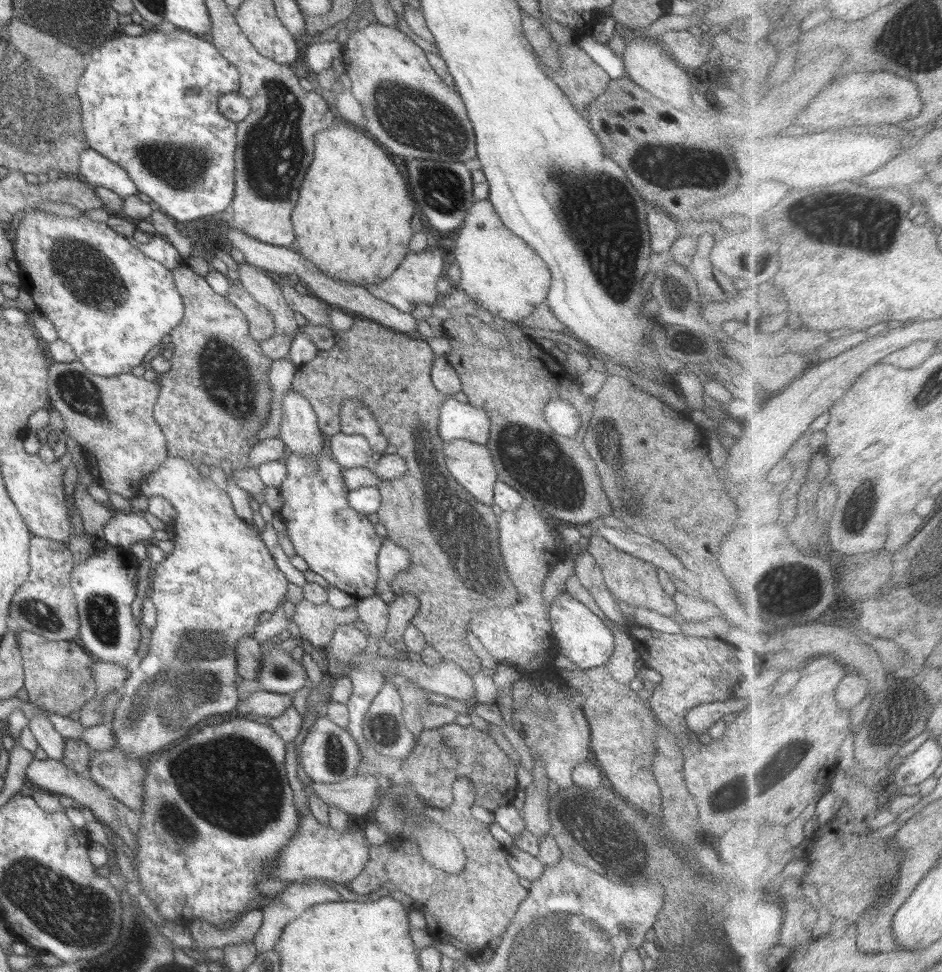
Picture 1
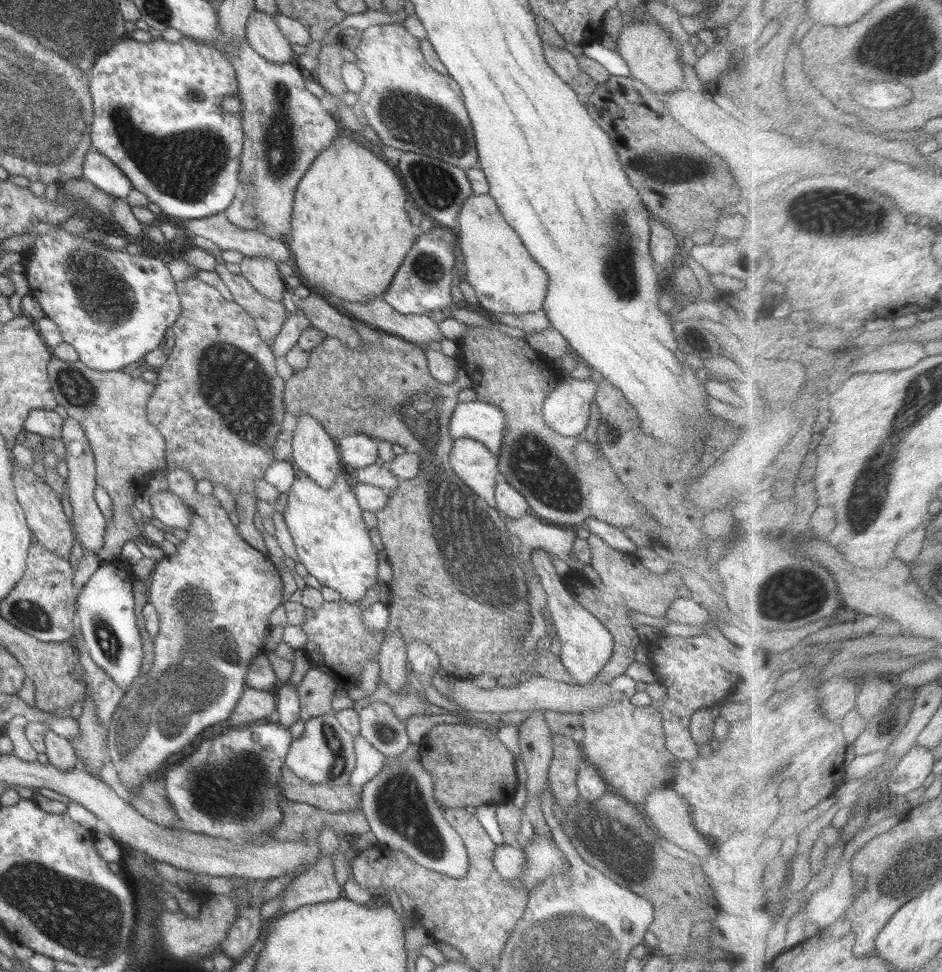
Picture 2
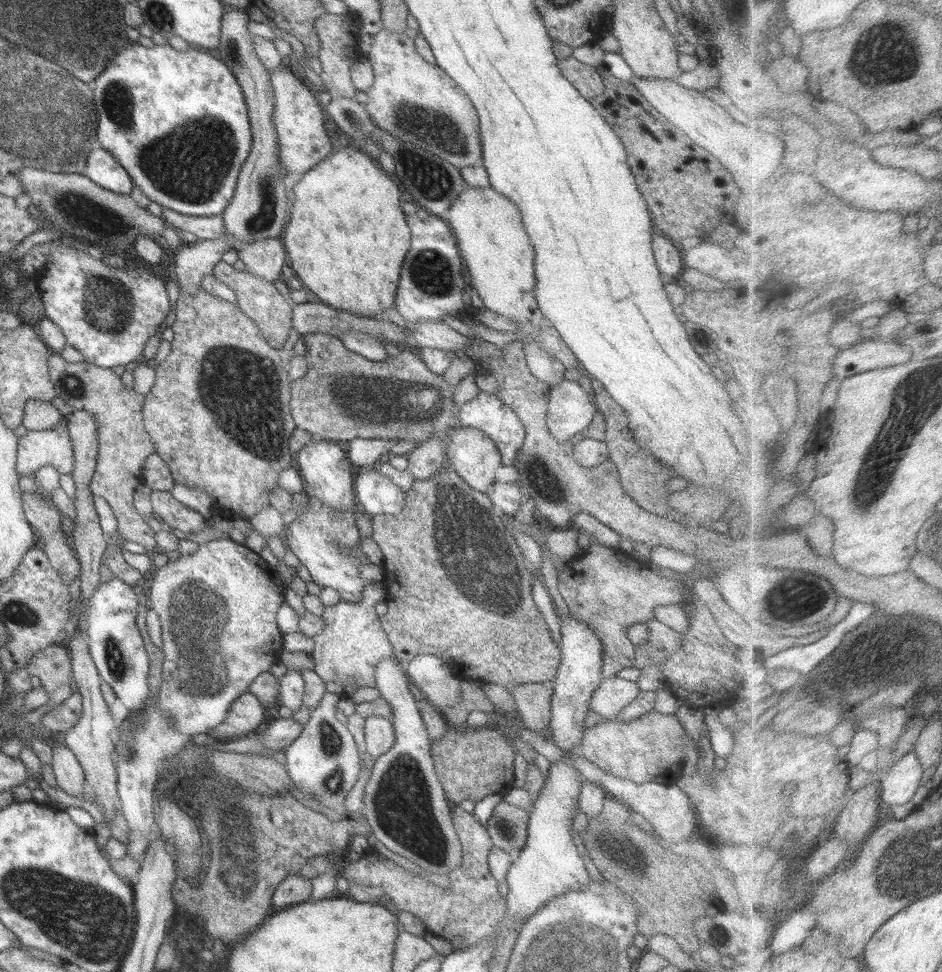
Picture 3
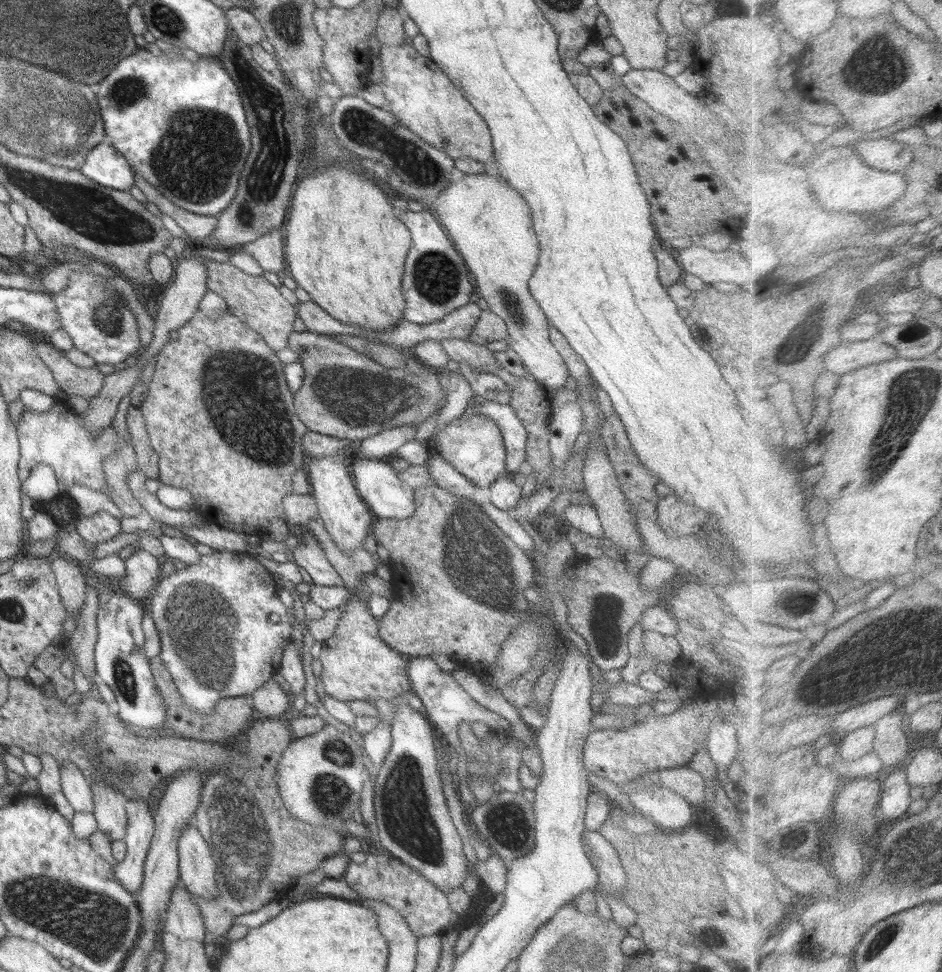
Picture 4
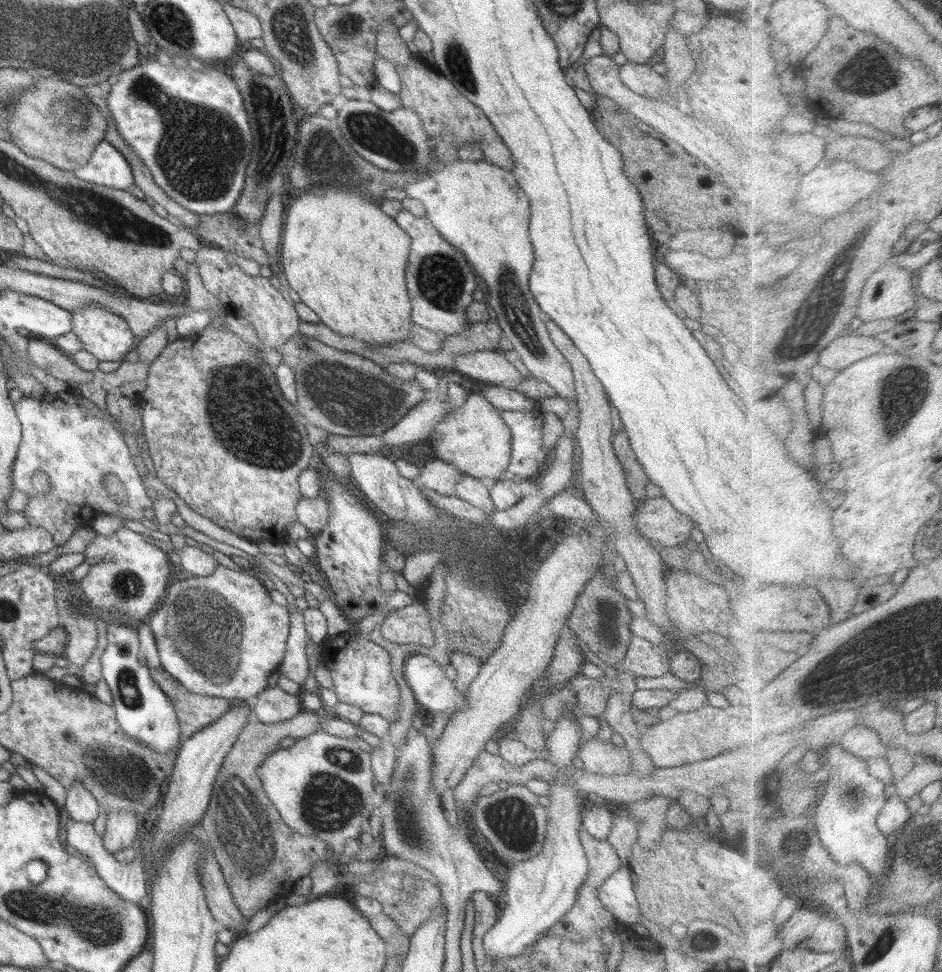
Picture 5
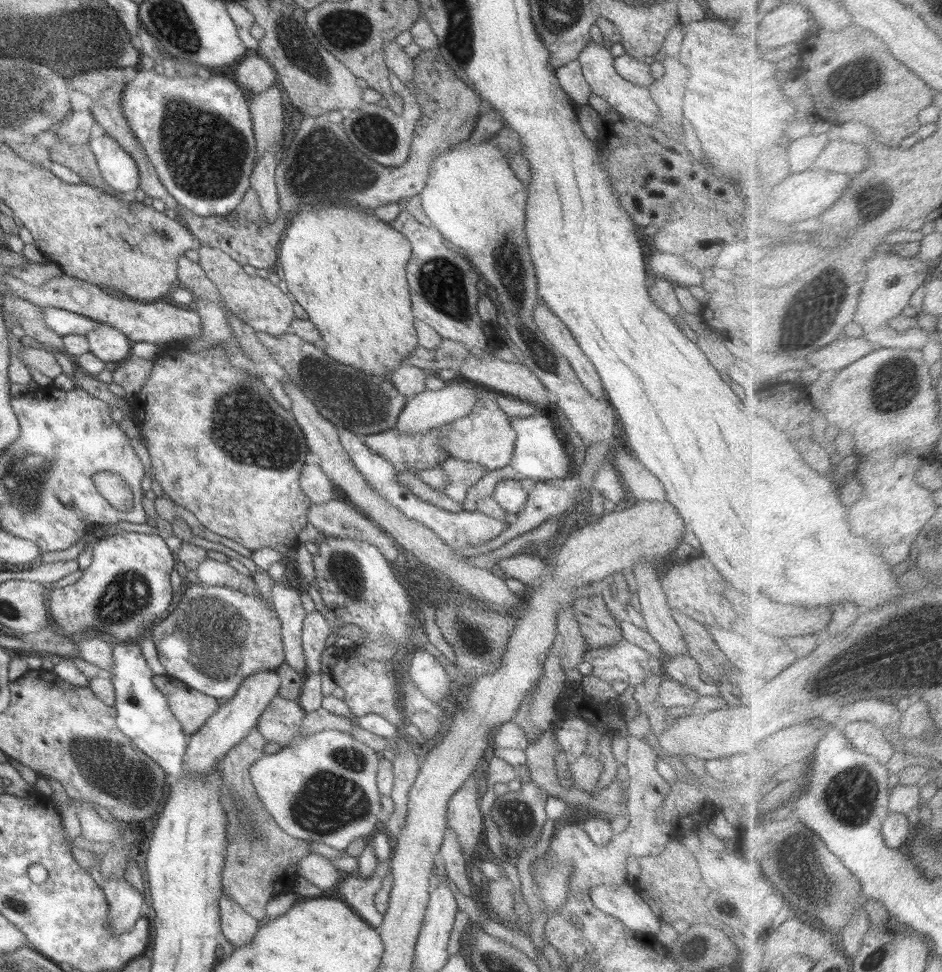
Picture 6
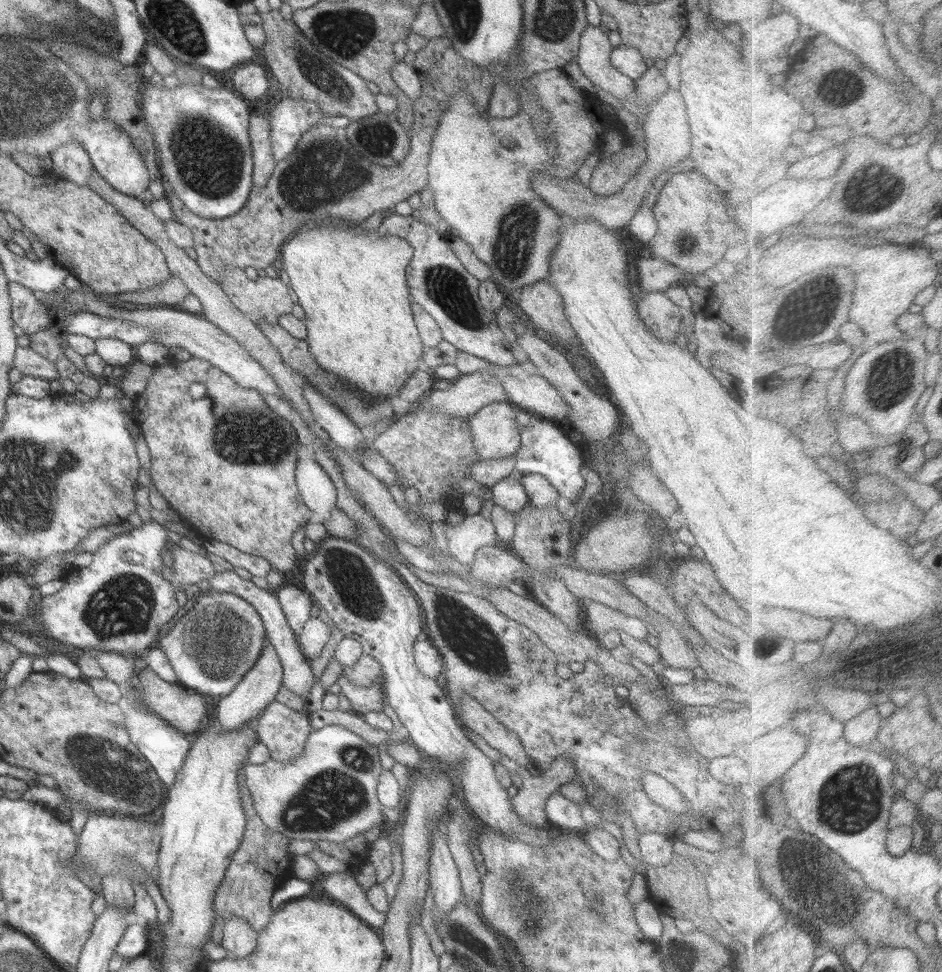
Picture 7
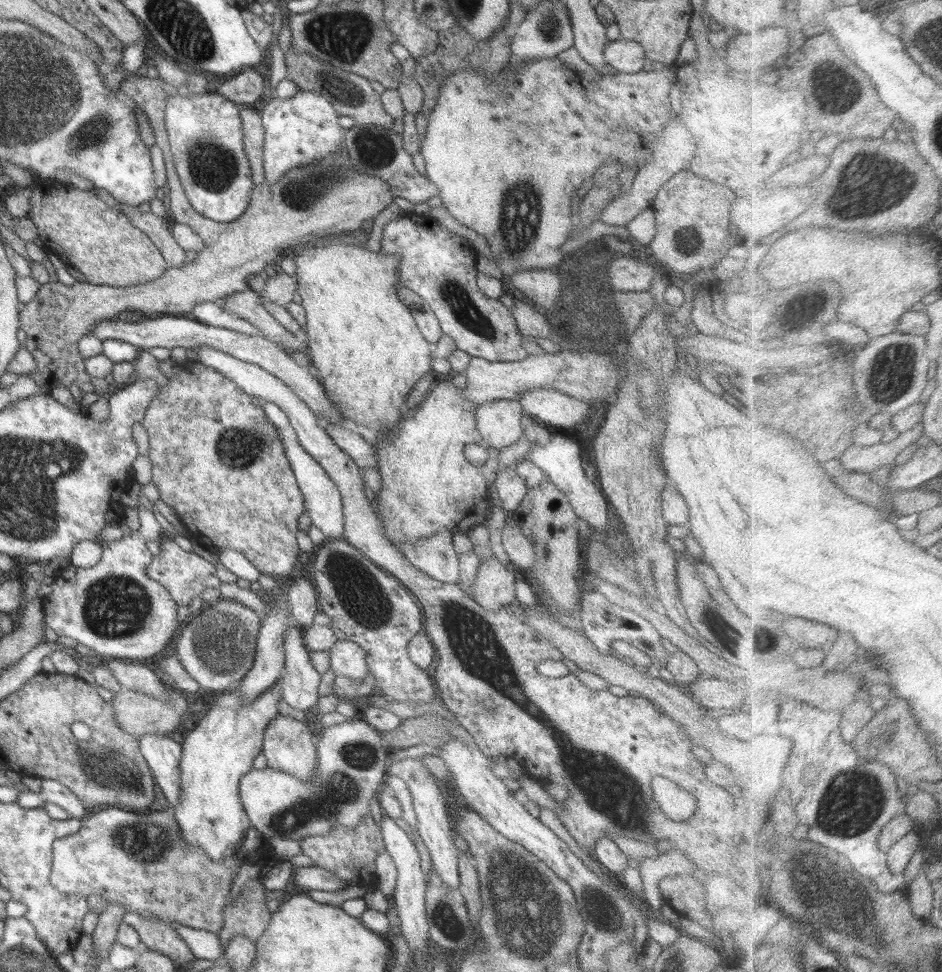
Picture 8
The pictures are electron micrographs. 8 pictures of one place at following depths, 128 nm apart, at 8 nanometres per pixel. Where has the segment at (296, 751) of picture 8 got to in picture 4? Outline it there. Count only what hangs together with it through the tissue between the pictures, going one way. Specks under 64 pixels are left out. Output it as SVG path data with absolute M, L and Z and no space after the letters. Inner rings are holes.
M270 679L251 694L254 709L268 718L278 718L283 712L292 711L292 696L287 694L274 679Z

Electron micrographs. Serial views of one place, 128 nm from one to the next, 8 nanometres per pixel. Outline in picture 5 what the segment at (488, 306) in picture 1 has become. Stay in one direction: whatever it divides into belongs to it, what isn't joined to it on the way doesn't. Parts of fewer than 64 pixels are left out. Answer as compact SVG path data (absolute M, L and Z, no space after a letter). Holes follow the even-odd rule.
M484 158L478 162L455 160L446 165L441 164L422 178L406 183L402 189L408 198L420 200L426 211L425 216L432 221L436 230L440 231L444 240L465 255L473 271L486 282L486 304L494 309L505 338L512 342L512 348L518 353L531 376L549 384L556 390L557 396L577 402L576 382L570 364L552 342L548 328L544 326L548 316L539 308L529 290L529 276L534 259L534 249L528 232L530 199L520 188L514 174L492 162L486 162Z

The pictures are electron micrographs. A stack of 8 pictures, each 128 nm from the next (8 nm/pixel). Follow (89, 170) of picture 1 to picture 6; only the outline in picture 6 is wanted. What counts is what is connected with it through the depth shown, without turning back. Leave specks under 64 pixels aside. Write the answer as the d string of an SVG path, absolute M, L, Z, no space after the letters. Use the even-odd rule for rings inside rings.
M108 134L89 139L90 150L108 186L132 197L140 186L138 164L116 139Z

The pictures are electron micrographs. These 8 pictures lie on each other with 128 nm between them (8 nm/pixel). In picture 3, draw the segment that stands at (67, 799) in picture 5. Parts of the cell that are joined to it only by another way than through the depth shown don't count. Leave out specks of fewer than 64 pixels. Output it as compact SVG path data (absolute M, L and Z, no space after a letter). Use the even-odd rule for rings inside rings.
M54 741L52 745L52 772L58 782L57 787L68 795L83 798L86 786L83 769L72 750L68 749L62 741Z

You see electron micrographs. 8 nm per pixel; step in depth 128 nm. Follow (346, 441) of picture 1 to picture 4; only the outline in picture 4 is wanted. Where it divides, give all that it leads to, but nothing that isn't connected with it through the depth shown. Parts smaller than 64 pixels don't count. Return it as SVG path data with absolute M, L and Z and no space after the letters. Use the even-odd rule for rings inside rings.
M400 426L384 430L372 438L362 440L356 450L357 458L381 459L394 454L406 442L413 440L418 427Z

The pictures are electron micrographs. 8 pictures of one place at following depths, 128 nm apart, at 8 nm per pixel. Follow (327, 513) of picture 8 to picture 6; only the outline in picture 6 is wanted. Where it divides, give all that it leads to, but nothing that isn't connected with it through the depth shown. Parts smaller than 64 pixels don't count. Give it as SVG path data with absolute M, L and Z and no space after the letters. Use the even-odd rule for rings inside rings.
M304 465L299 483L311 504L324 504L334 498L333 482L322 468L316 465Z

